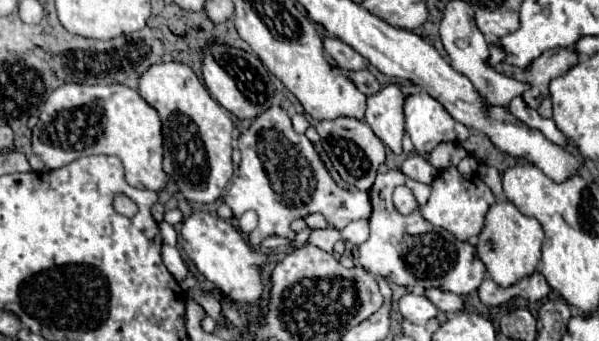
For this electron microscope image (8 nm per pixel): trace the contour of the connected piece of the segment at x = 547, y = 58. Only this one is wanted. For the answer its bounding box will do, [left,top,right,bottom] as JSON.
[495,49,577,109]

